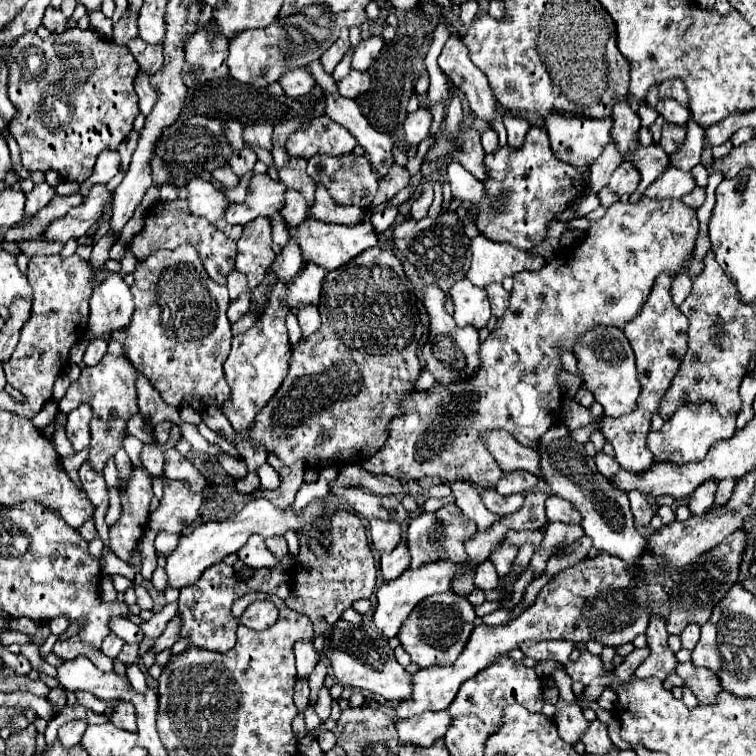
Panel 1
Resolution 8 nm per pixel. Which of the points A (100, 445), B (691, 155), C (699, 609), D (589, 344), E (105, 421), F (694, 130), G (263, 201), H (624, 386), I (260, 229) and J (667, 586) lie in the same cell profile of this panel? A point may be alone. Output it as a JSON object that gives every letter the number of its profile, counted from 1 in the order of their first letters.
{"A":1,"B":2,"C":3,"D":4,"E":1,"F":2,"G":5,"H":4,"I":6,"J":3}

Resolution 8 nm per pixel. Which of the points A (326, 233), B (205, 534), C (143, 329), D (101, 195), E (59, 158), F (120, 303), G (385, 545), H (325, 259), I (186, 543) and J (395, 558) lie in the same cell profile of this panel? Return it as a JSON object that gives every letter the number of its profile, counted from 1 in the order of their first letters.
{"A":1,"B":2,"C":3,"D":4,"E":5,"F":6,"G":7,"H":1,"I":2,"J":8}

